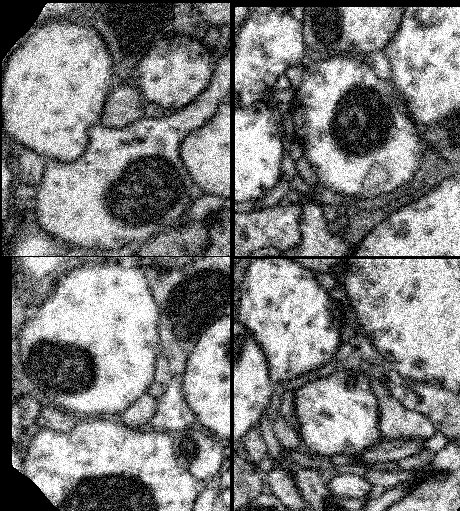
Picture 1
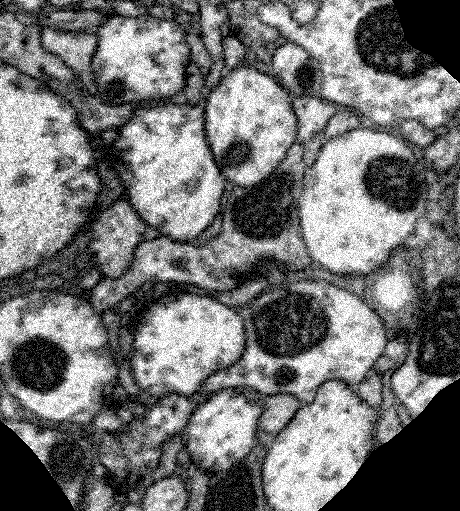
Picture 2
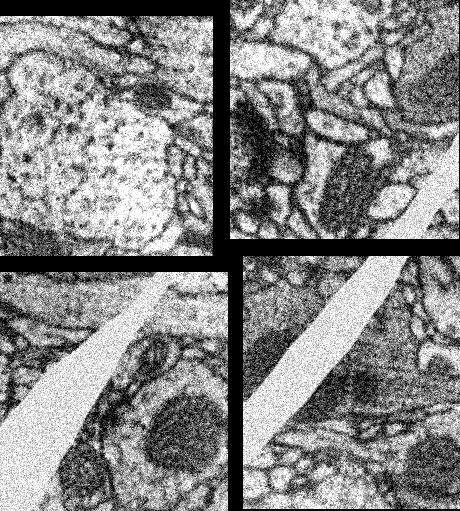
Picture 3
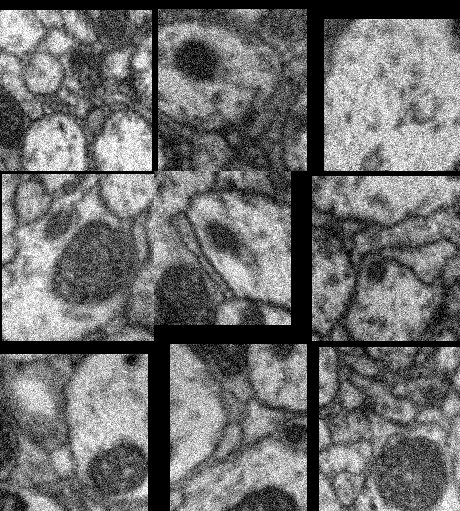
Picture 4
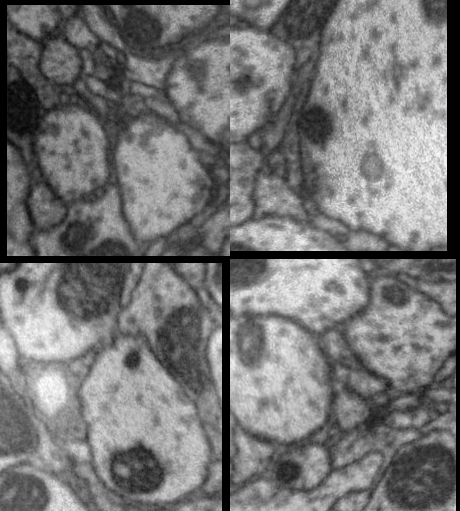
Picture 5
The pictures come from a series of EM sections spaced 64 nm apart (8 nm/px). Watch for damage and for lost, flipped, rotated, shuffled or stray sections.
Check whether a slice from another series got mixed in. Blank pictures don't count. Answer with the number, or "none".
3

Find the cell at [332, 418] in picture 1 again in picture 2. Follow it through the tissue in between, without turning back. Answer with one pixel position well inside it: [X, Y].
[142, 56]

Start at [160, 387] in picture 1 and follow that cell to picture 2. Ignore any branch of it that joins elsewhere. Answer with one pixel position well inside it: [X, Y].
[312, 145]

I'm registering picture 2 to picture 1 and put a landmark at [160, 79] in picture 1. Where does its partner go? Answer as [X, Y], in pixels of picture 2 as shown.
[234, 427]

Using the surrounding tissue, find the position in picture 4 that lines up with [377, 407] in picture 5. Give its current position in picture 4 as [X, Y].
[370, 391]

